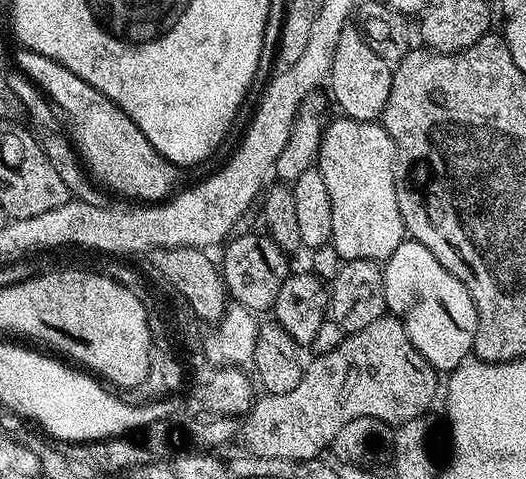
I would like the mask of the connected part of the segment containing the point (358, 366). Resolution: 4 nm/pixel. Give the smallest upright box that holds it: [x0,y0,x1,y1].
[240,313,439,459]

